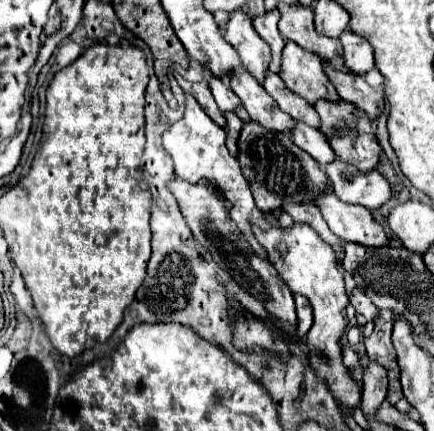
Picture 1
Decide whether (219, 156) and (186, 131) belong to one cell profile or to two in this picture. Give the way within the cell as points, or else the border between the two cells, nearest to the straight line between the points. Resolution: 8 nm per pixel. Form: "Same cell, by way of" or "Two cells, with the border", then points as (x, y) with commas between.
Same cell, by way of (205, 145), (183, 144)

